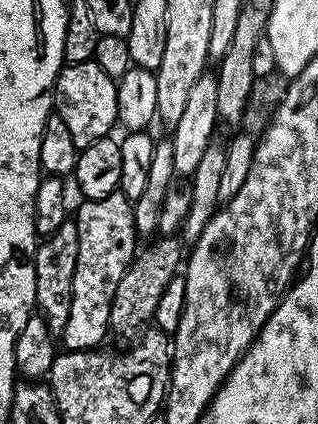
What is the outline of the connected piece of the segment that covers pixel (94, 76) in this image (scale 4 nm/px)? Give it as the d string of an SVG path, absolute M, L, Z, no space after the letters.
M72 62L63 65L54 84L56 113L68 124L72 144L78 151L88 148L96 140L107 137L118 122L118 84L109 78L95 62Z

